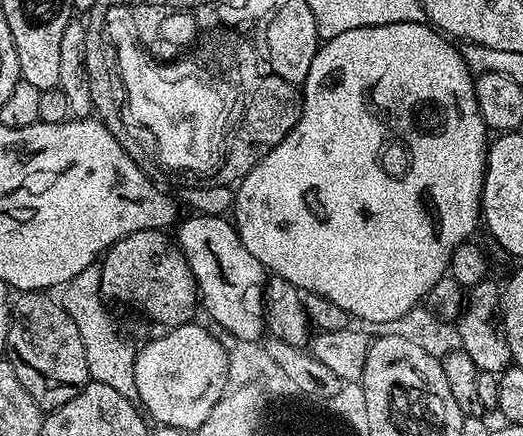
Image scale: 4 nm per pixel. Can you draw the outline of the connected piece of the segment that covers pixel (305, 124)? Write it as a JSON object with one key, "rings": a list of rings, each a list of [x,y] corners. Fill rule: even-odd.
{"rings":[[[425,22],[351,28],[351,32],[339,32],[339,36],[324,39],[318,45],[315,60],[311,60],[311,72],[307,72],[303,83],[302,110],[298,122],[236,187],[231,214],[247,252],[251,252],[251,256],[255,256],[255,260],[259,260],[270,275],[286,278],[305,294],[318,294],[331,300],[331,304],[339,304],[339,308],[354,319],[392,324],[422,305],[431,288],[435,288],[440,278],[446,277],[449,255],[455,252],[457,246],[474,237],[473,233],[477,226],[479,230],[482,221],[481,193],[491,131],[479,112],[474,81],[460,49],[446,35]],[[429,250],[445,251],[437,255]]]}

